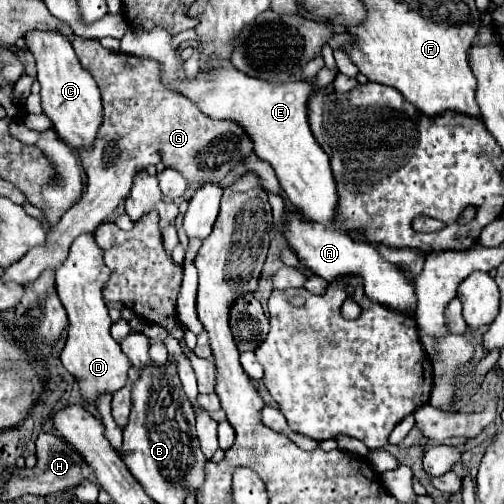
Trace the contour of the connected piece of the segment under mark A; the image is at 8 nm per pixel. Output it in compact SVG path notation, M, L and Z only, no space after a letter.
M293 215L287 219L285 237L287 237L289 245L293 247L293 251L297 253L297 257L301 261L305 261L305 265L309 269L313 269L319 277L323 277L325 281L331 283L339 277L361 277L365 295L369 299L389 307L391 311L415 315L417 297L415 297L413 287L403 279L403 275L397 271L397 267L393 263L385 261L377 253L377 249L371 243L367 243L367 241L355 243L353 239L349 239L347 235L341 235L339 231L333 231L333 229L323 227L319 223L305 221L299 215Z

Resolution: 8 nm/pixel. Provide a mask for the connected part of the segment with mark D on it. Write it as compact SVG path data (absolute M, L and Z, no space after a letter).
M91 233L79 235L69 249L69 257L55 271L55 289L69 317L69 333L61 351L61 363L79 379L83 397L93 403L99 393L113 393L121 389L125 385L127 371L131 369L129 359L109 333L111 319L103 301L105 281L109 281L109 267L105 267L101 247L97 247L97 241Z

